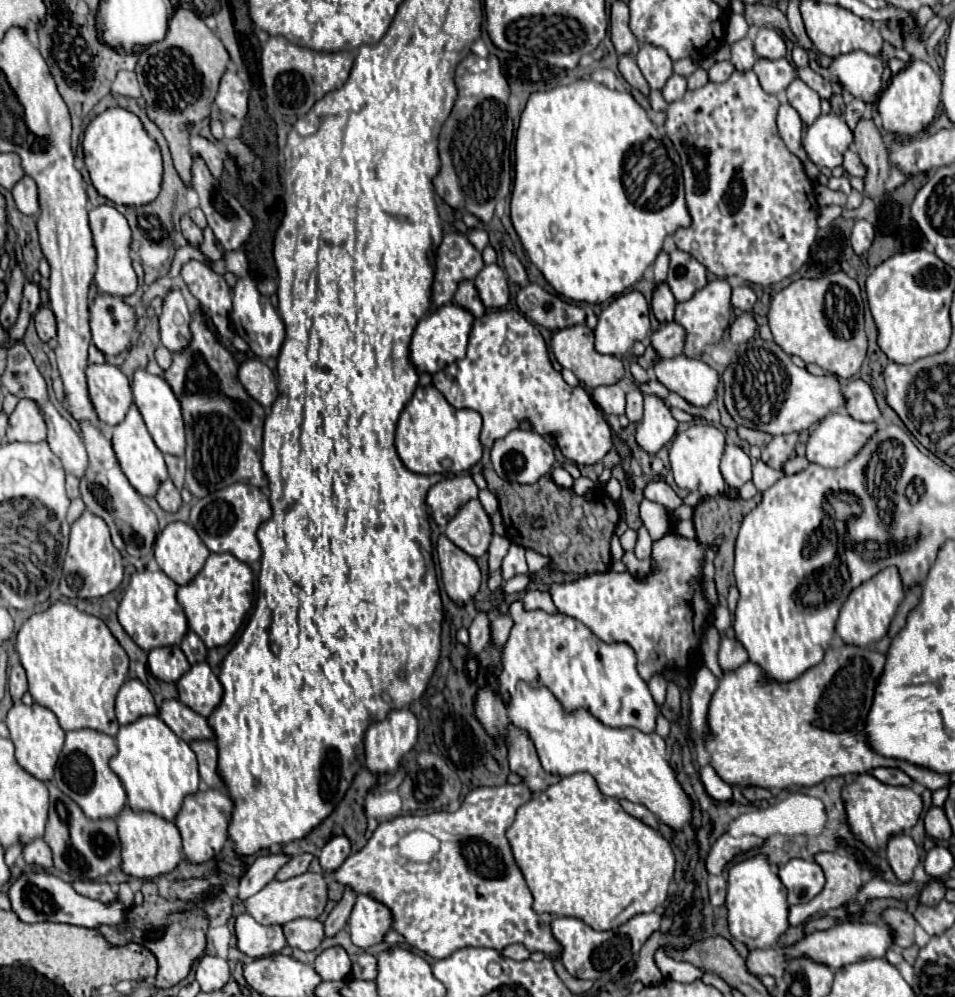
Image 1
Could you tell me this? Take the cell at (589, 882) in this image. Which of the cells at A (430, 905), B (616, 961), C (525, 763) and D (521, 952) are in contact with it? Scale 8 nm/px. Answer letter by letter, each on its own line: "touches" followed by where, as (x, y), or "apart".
A: touches (518, 864)
B: touches (603, 930)
C: touches (546, 788)
D: apart

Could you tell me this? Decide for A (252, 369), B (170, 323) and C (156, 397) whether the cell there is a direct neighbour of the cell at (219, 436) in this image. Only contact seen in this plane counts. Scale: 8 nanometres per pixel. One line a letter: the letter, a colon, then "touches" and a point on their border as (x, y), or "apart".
A: touches (246, 389)
B: touches (189, 332)
C: touches (180, 409)

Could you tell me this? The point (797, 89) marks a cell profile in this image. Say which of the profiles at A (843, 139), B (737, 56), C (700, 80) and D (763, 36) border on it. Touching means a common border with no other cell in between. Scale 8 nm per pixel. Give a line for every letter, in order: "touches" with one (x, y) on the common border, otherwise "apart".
A: touches (813, 121)
B: apart
C: apart
D: apart

